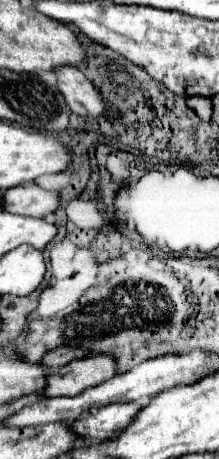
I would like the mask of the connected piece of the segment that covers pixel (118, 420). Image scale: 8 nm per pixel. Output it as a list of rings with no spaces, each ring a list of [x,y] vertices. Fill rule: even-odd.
[[[137,401],[113,403],[107,407],[101,407],[93,415],[79,417],[73,423],[73,431],[77,431],[79,437],[95,437],[101,441],[115,439],[117,435],[121,435],[131,425],[131,421],[135,419],[135,415],[141,409],[143,407]]]

